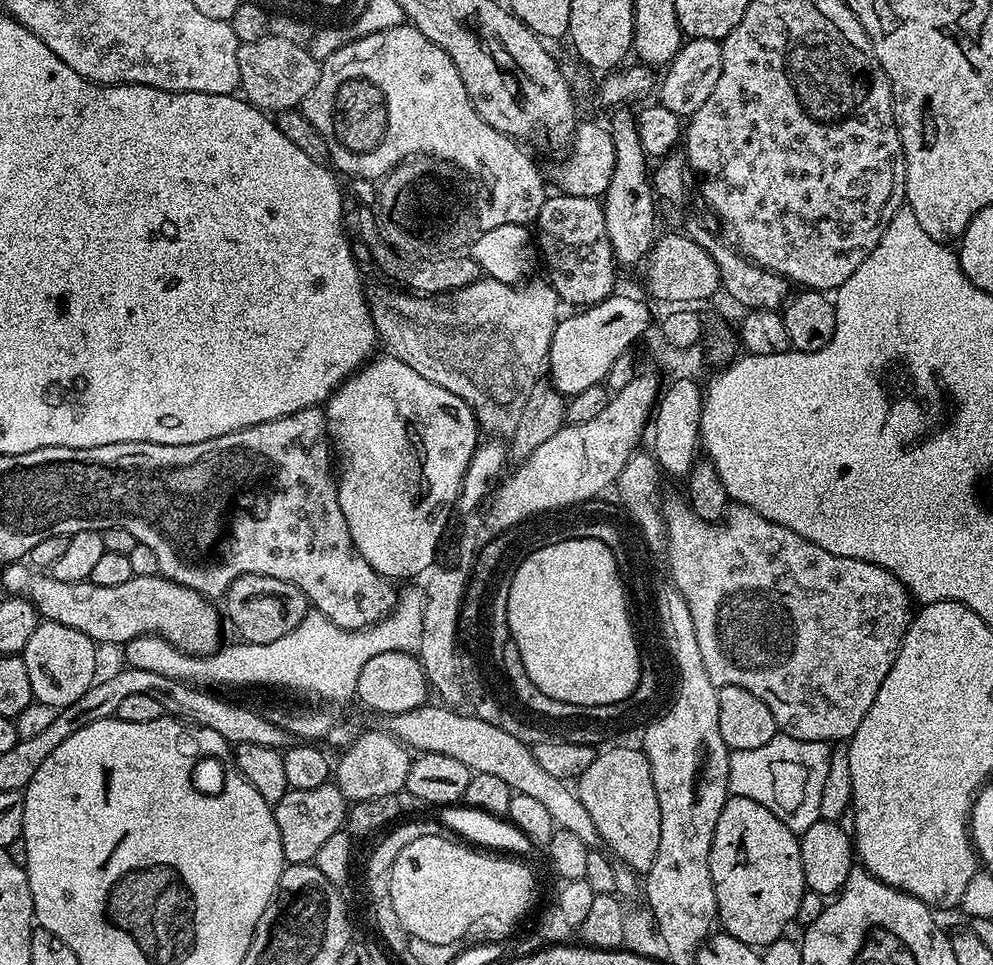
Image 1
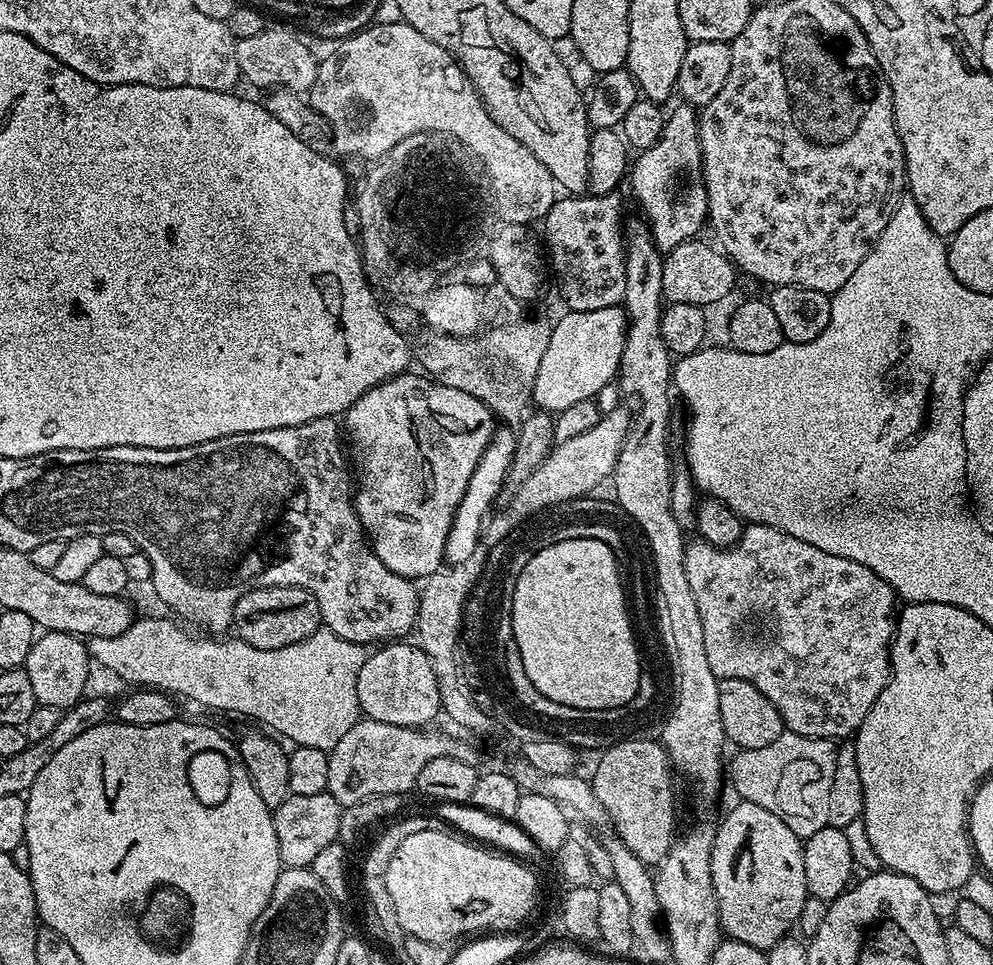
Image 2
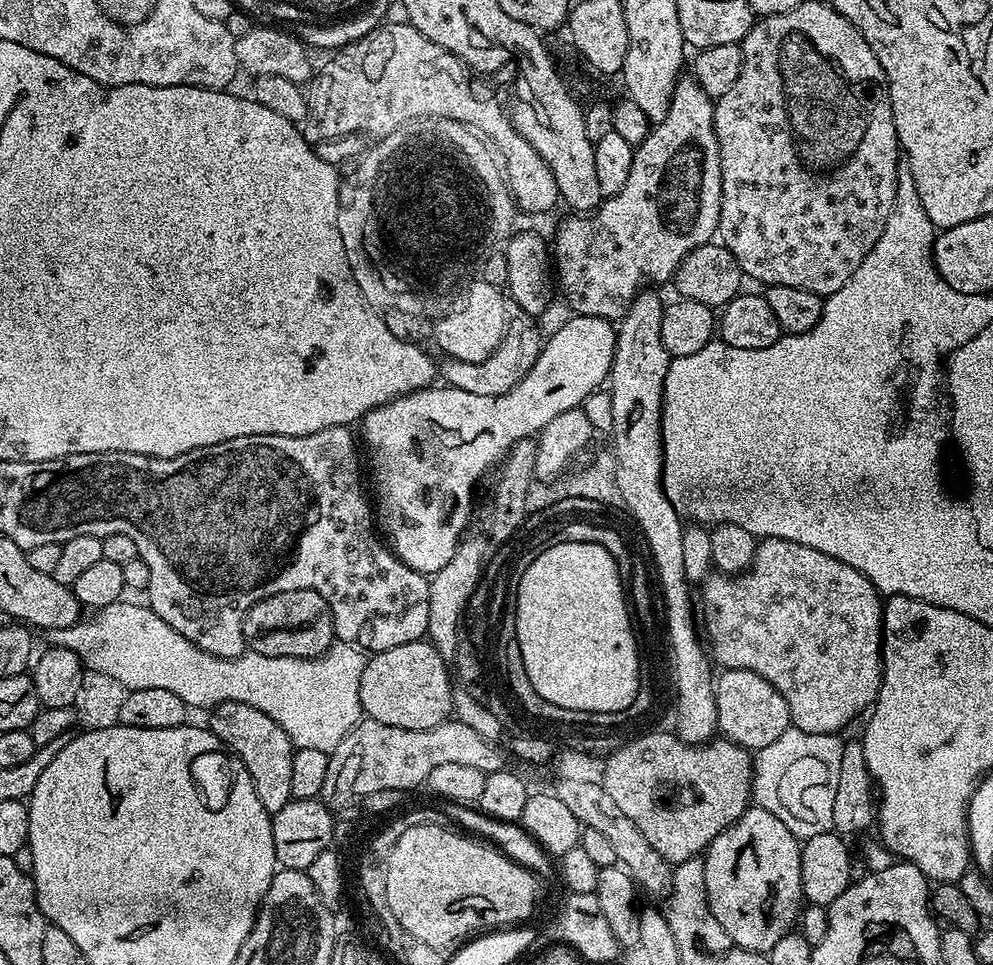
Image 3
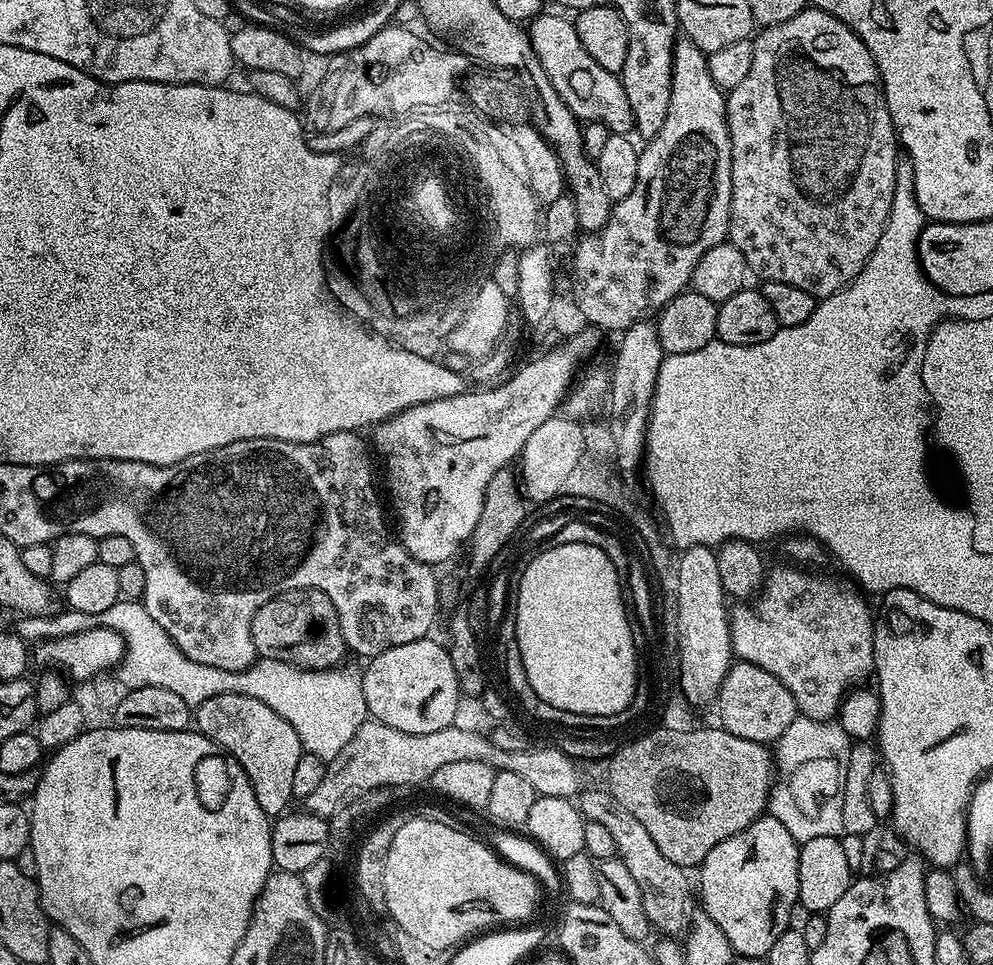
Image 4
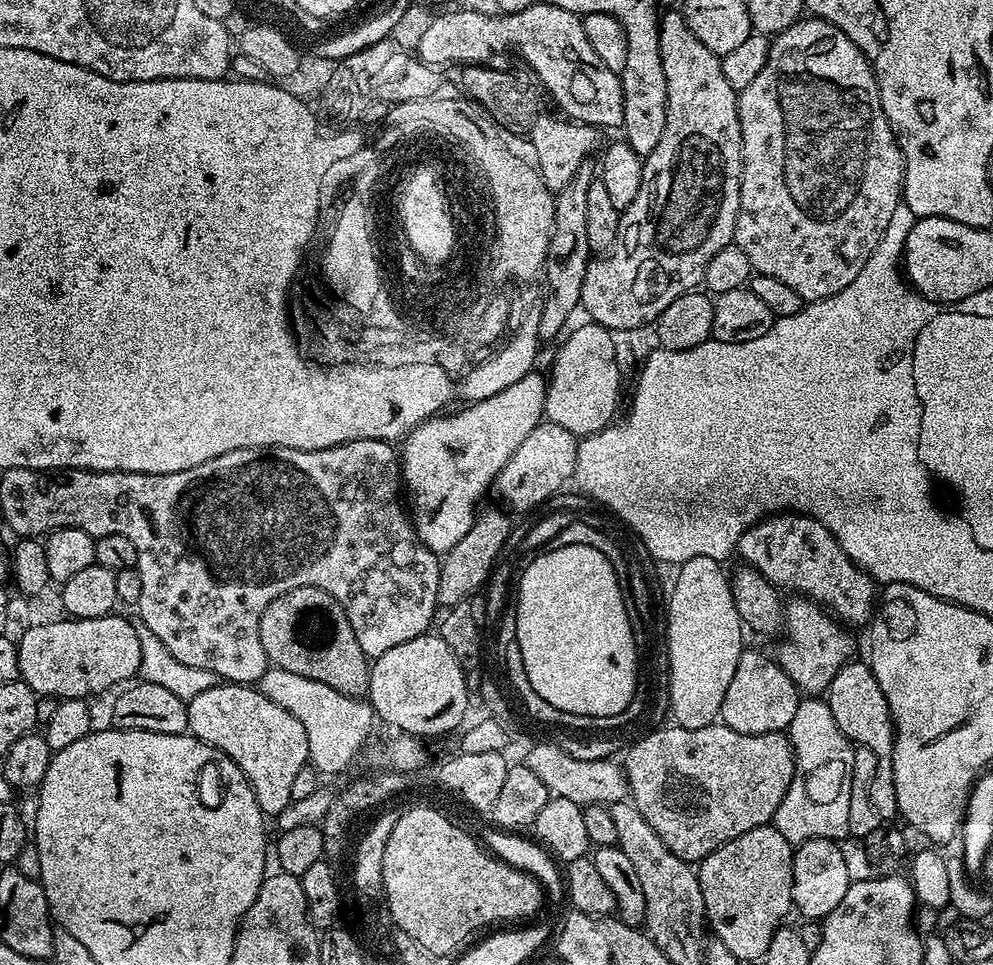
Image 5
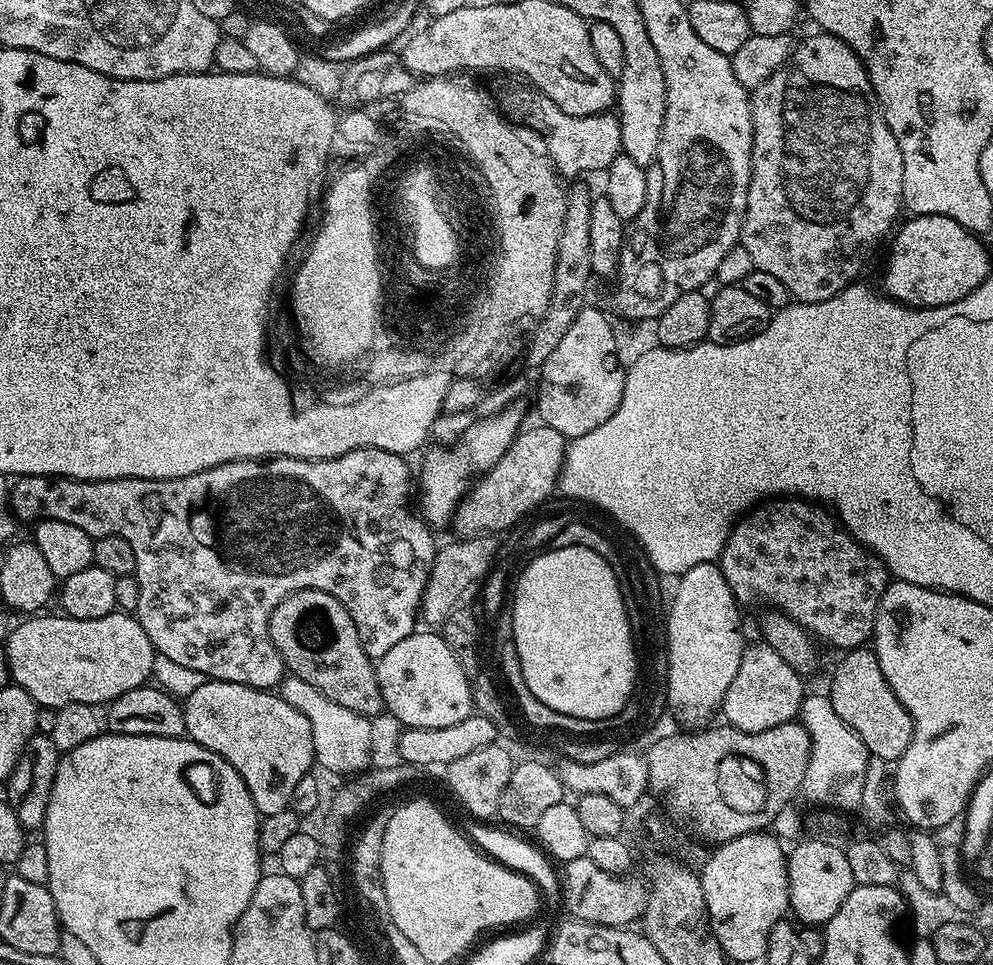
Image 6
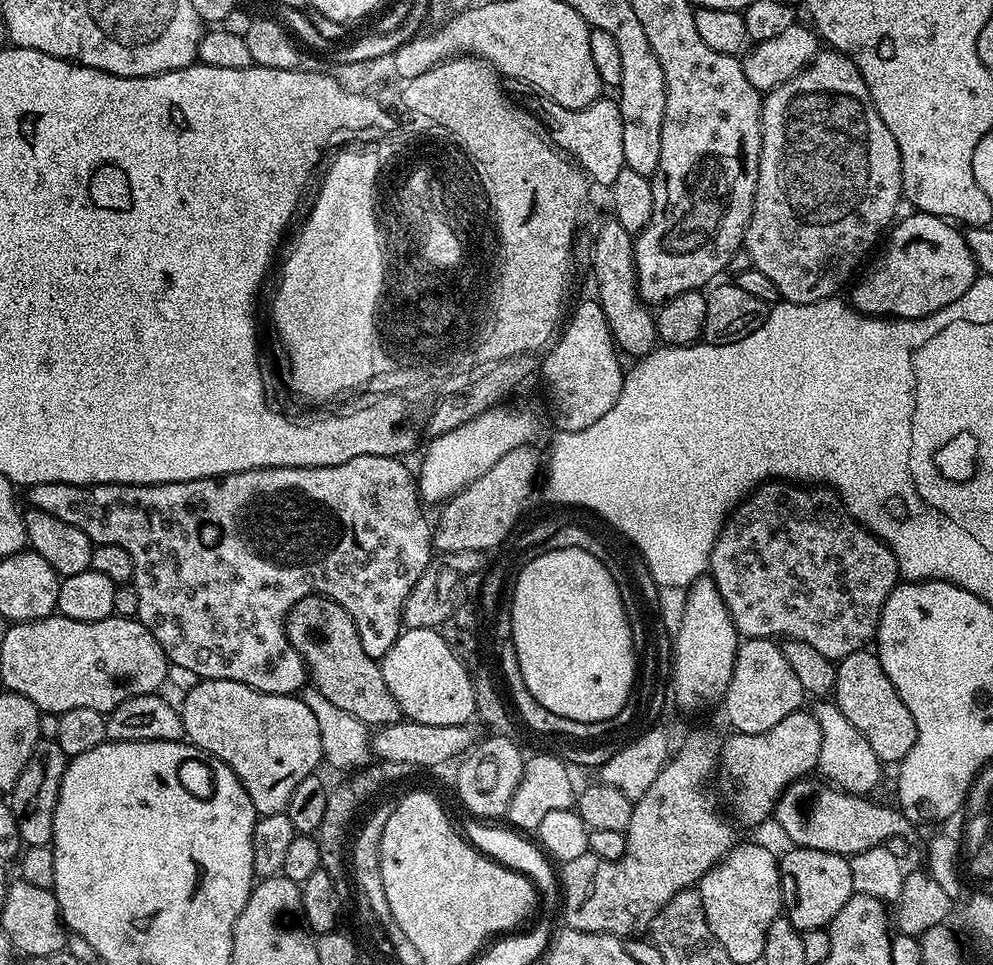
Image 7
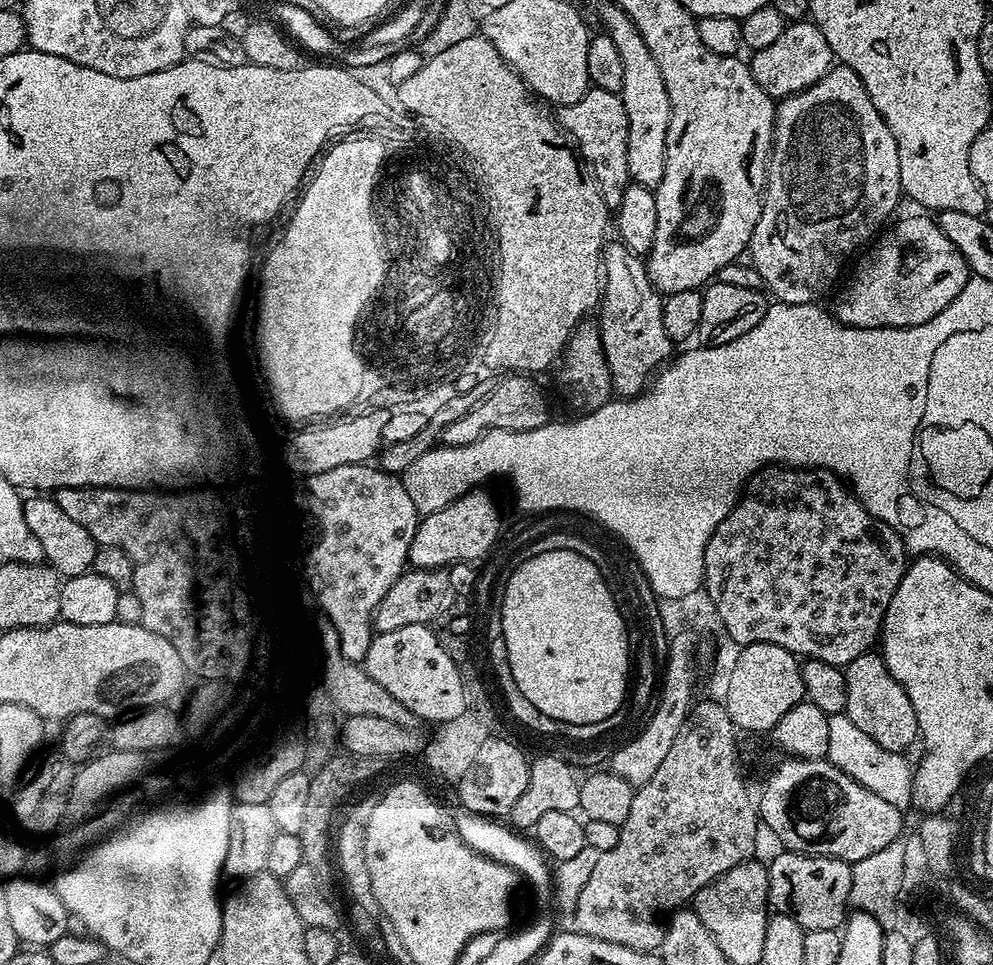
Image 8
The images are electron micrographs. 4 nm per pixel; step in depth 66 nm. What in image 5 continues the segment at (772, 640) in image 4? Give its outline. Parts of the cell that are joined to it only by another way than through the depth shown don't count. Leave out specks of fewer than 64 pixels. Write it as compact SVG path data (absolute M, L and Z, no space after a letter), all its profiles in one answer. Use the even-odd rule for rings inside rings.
M789 599L784 609L784 637L779 641L781 644L777 646L776 652L774 651L774 659L782 670L786 670L786 674L796 683L801 693L827 693L831 680L842 670L844 664L853 659L852 651L856 644L848 632L851 631L813 600Z

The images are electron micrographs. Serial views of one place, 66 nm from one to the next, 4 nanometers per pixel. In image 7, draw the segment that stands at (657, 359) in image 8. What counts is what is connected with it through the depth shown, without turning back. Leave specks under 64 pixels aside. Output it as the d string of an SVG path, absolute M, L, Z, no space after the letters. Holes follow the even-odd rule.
M615 218L608 221L596 232L596 241L590 244L592 259L590 269L596 275L595 299L605 311L610 334L617 349L625 357L641 358L657 347L656 318L653 309L640 299L640 290L636 286L636 246L633 233L626 230Z

